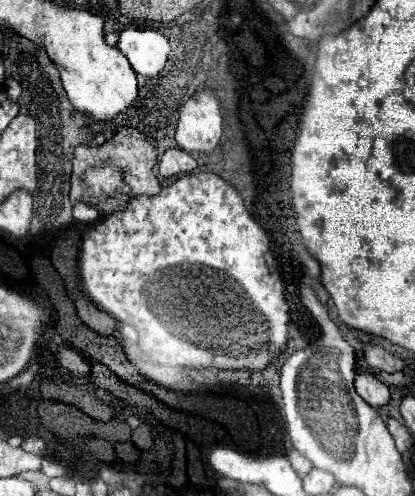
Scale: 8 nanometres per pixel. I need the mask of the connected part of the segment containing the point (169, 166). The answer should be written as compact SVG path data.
M167 149L159 161L159 173L163 177L191 173L191 171L195 171L195 167L197 167L195 159L181 149Z

